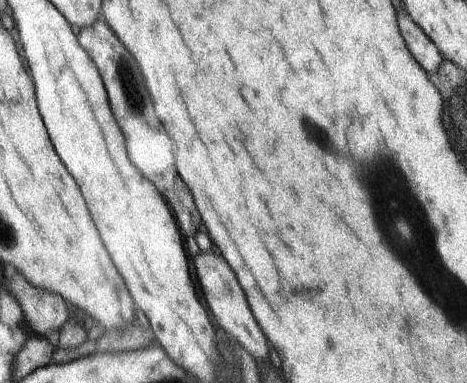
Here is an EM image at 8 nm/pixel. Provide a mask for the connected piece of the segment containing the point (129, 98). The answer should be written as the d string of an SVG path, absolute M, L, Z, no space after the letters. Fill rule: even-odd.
M102 16L96 22L92 22L92 26L80 28L77 40L78 44L88 54L88 58L96 66L100 78L102 78L112 118L116 120L116 124L118 124L118 128L124 136L128 158L138 168L138 171L147 180L150 180L150 183L156 186L158 192L162 194L183 237L192 236L192 238L195 238L195 234L200 230L200 214L194 206L194 198L192 198L190 190L186 188L182 178L174 172L172 140L168 138L166 132L158 132L156 128L152 128L146 122L146 118L144 118L144 114L138 106L138 98L148 96L146 82L142 78L142 72L138 70L138 64L134 62L132 54L124 48L124 44L114 36L114 32L106 26Z

